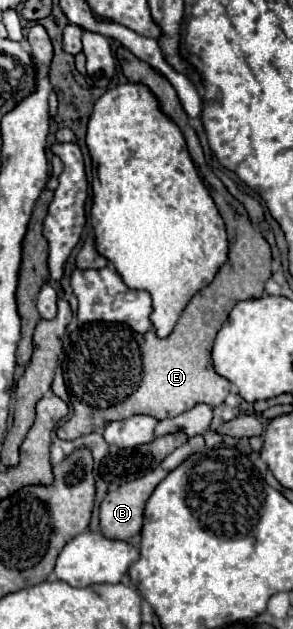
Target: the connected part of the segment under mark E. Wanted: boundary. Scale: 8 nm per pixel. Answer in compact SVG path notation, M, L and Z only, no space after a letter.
M123 46L117 48L115 56L127 80L143 82L145 86L149 86L151 92L159 98L161 110L169 118L173 118L175 124L181 128L191 158L199 170L199 176L207 186L207 190L211 190L219 214L225 220L231 246L229 246L229 260L221 266L215 280L191 298L175 330L167 338L157 338L155 330L149 330L147 334L137 334L129 326L115 322L83 324L67 336L63 344L65 346L63 376L75 416L57 430L59 438L63 440L75 440L81 434L93 432L93 418L95 420L99 418L105 424L113 420L131 418L135 414L147 414L147 416L151 414L153 418L163 420L179 416L191 410L191 406L195 404L209 404L209 406L223 404L231 390L231 382L219 376L213 368L211 362L213 340L221 324L227 320L231 308L241 300L261 298L265 282L271 276L271 246L261 236L261 232L257 232L251 226L245 206L227 192L223 182L205 164L199 138L195 130L189 126L189 116L185 114L173 86L167 82L167 78L163 78L159 72L147 66L147 62L139 62L139 58L135 58L127 48Z

